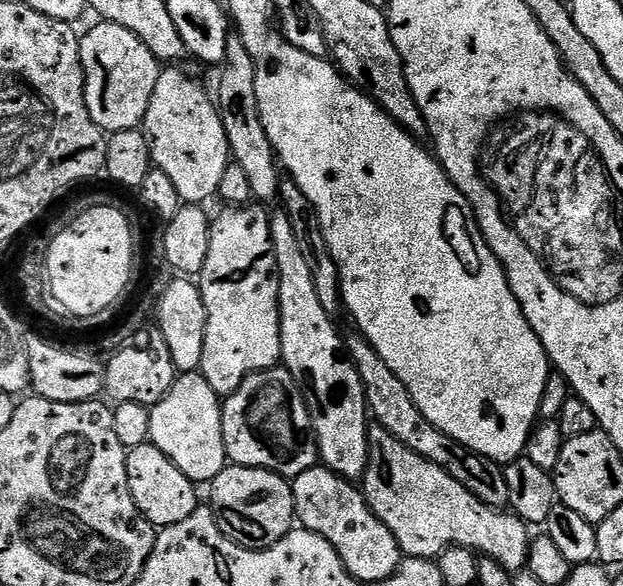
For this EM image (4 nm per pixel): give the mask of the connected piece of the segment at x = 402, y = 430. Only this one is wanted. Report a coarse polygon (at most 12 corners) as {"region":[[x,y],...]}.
{"region":[[361,333],[344,344],[366,407],[404,447],[494,509],[505,468],[424,419]]}

